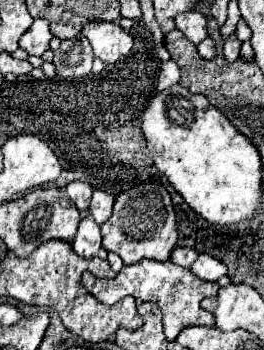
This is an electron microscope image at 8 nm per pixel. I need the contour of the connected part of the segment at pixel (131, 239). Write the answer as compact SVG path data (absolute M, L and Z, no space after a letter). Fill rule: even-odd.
M147 183L143 187L123 191L115 199L113 215L101 227L101 235L103 235L103 249L117 253L123 259L123 265L133 265L141 259L169 261L169 255L177 243L177 227L175 227L175 211L167 189L159 183Z

